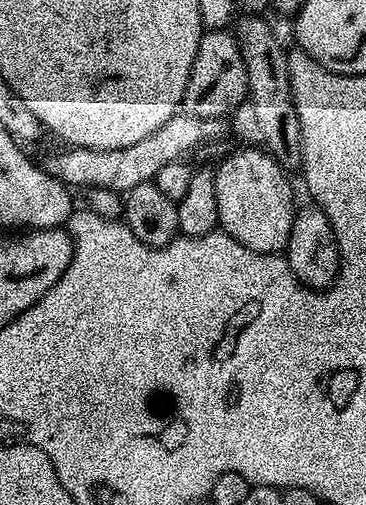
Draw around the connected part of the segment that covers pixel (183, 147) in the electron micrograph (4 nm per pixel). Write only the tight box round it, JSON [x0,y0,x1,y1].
[39,111,226,195]

